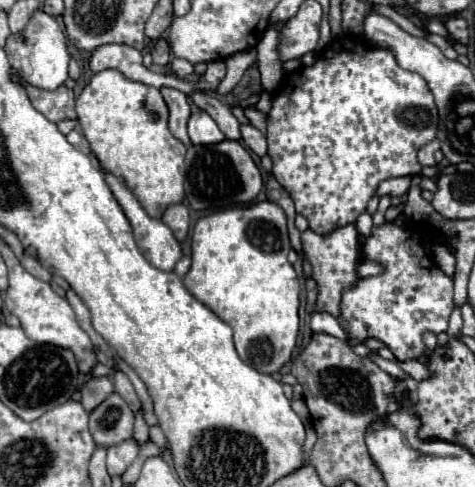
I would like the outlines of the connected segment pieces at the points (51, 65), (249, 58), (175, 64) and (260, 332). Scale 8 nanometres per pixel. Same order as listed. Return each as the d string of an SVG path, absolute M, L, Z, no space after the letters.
M37 9L33 17L29 19L29 25L17 35L9 35L5 43L5 53L9 57L11 67L33 87L45 89L45 91L55 91L65 83L69 77L69 51L67 51L67 39L55 17L47 15L43 9Z
M247 49L245 53L233 53L233 57L227 57L227 59L225 59L227 75L225 75L225 79L221 81L217 93L221 93L221 95L229 93L229 91L241 81L241 77L245 75L245 71L247 71L249 67L253 67L255 63L257 63L257 51L255 51L255 49Z
M173 57L173 59L171 59L171 63L169 63L169 67L171 67L171 71L173 71L179 79L185 79L185 77L193 75L193 65L191 65L189 61L185 61L185 59Z
M271 201L245 209L219 211L195 223L193 265L183 283L233 329L239 357L259 373L279 371L293 353L299 333L299 279L287 261L291 251L285 211Z

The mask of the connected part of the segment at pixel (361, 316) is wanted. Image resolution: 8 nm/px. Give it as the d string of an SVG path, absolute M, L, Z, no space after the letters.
M383 223L371 229L363 245L363 259L377 261L385 269L381 275L363 277L351 289L343 291L339 325L347 333L351 347L367 339L379 339L397 357L397 361L419 359L425 351L421 335L425 331L447 331L447 321L453 311L453 279L447 277L437 261L431 261L425 245L425 227Z

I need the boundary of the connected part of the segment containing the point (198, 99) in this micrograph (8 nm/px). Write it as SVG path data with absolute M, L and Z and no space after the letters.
M199 91L193 93L193 101L195 101L195 105L197 105L199 109L207 111L207 113L215 119L215 123L219 125L219 129L225 133L227 139L241 141L241 131L239 131L241 123L235 119L235 115L231 113L231 109L229 109L225 103L221 103L221 101L219 101L217 97L213 97L213 95L199 93Z

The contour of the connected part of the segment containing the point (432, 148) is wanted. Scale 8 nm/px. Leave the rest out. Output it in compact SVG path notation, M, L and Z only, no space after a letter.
M435 139L433 143L427 143L425 147L421 147L419 149L419 163L421 165L427 165L427 167L433 167L433 165L437 165L435 163L435 157L433 157L433 153L439 149L439 141Z

